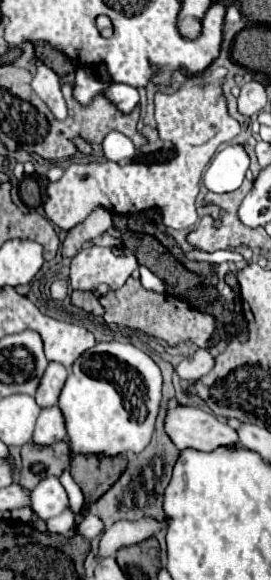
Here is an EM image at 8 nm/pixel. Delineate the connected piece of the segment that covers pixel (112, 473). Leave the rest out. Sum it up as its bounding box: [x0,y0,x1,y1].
[71,455,125,491]

